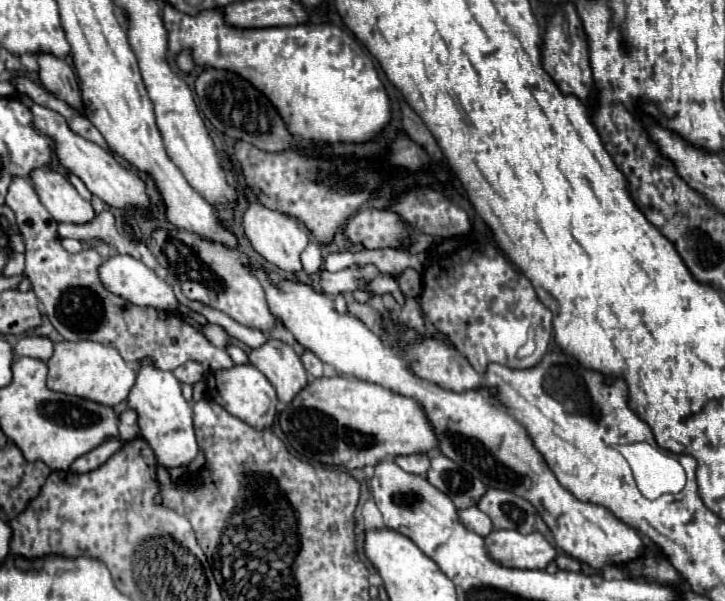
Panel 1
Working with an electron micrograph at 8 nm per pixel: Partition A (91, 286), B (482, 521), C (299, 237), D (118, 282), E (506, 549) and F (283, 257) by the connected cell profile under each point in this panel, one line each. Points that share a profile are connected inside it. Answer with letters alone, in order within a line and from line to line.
A
B
C F
D
E

